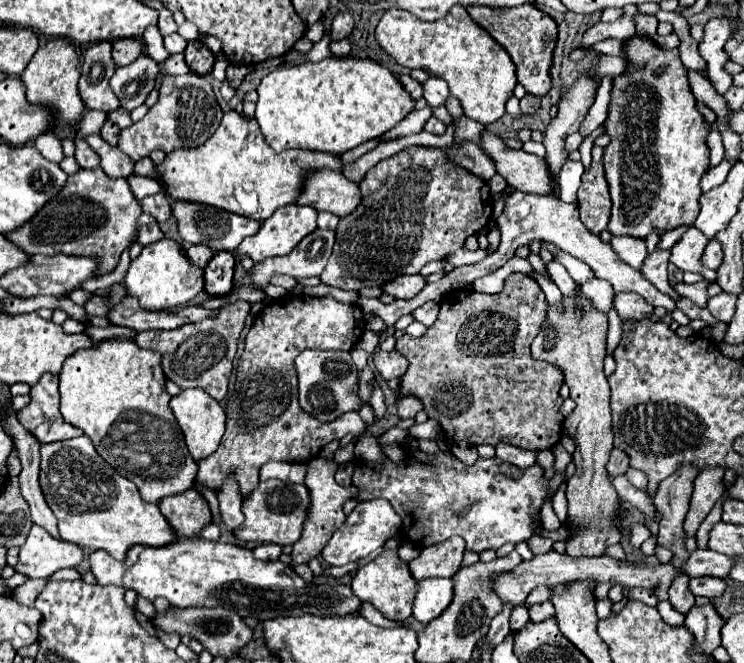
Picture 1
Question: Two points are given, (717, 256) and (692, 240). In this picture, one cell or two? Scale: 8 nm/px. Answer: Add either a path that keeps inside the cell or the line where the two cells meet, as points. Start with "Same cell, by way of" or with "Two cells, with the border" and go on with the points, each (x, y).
Two cells, with the border (710, 241), (709, 244), (707, 244), (707, 247), (705, 248), (704, 255), (702, 256), (702, 263), (707, 268), (717, 271)

